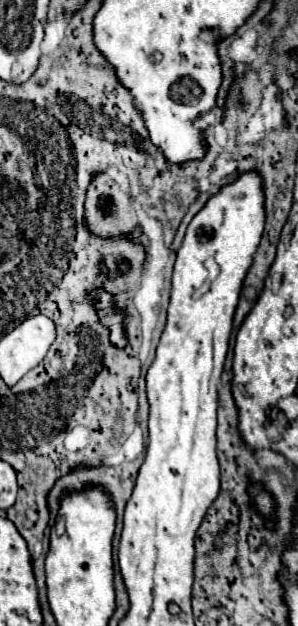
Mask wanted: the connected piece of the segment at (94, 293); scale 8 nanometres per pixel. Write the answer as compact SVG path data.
M93 287L87 293L87 299L89 299L89 305L95 309L95 313L99 317L99 323L105 329L109 329L111 345L117 347L117 349L127 347L127 343L129 343L127 327L125 327L127 313L125 313L123 307L117 305L115 295L111 291L107 291L105 287Z

